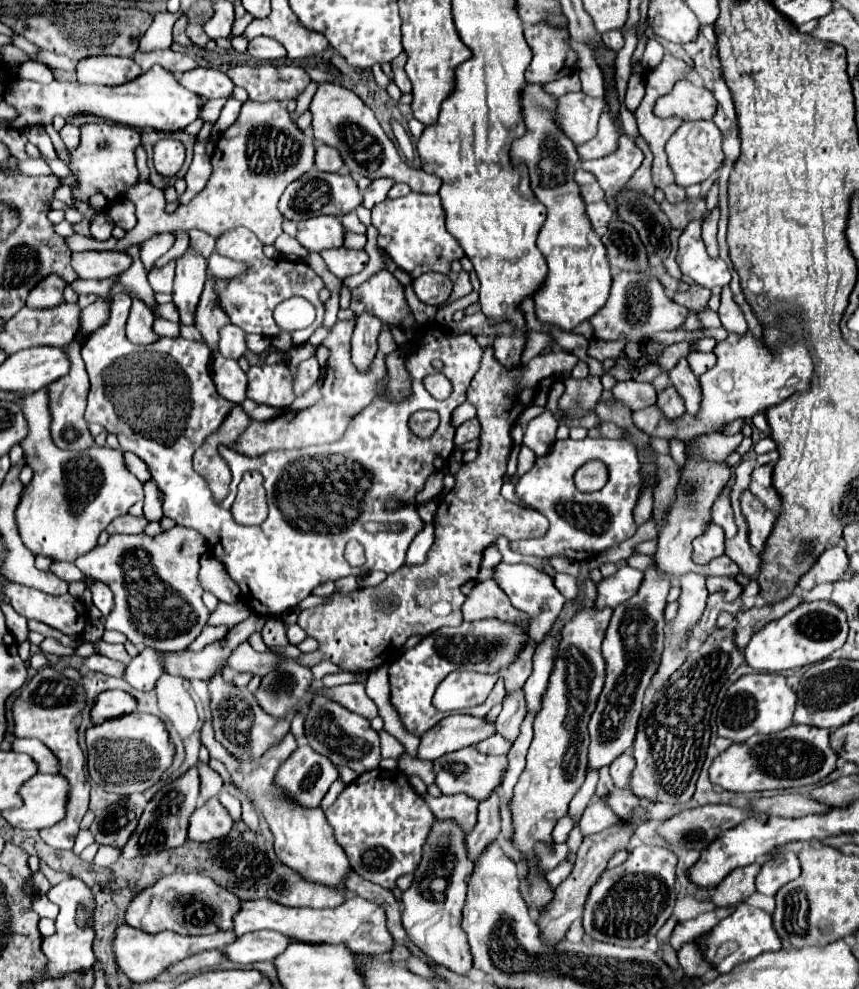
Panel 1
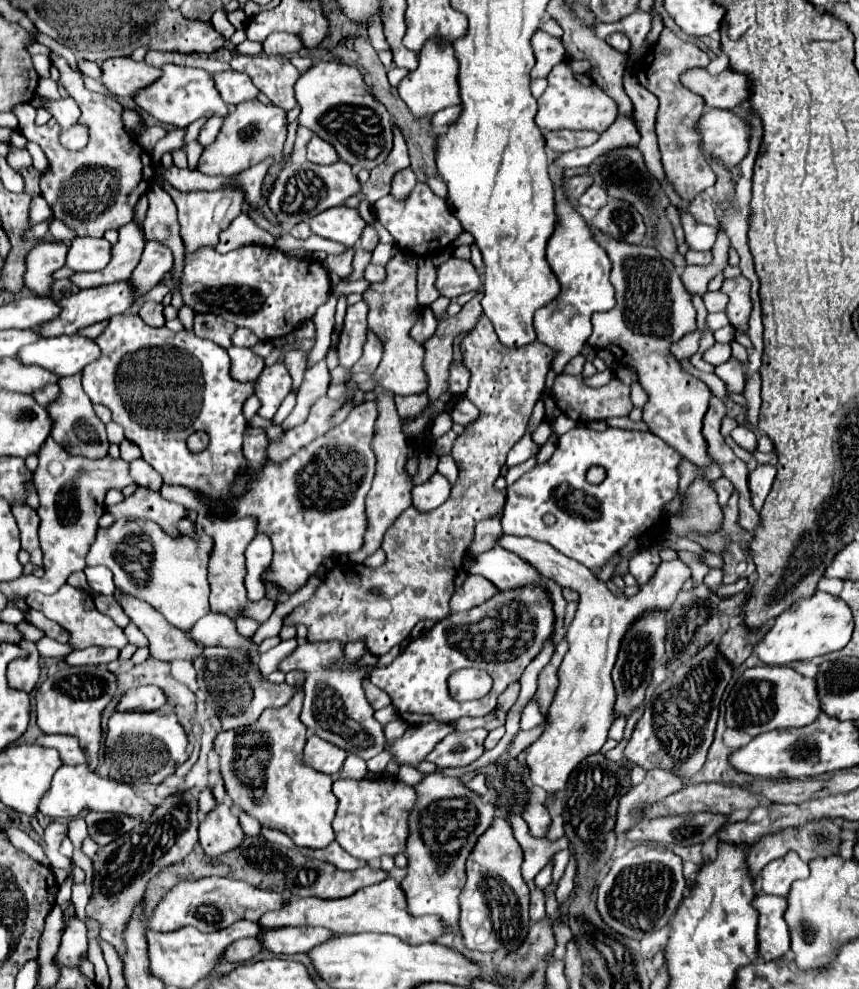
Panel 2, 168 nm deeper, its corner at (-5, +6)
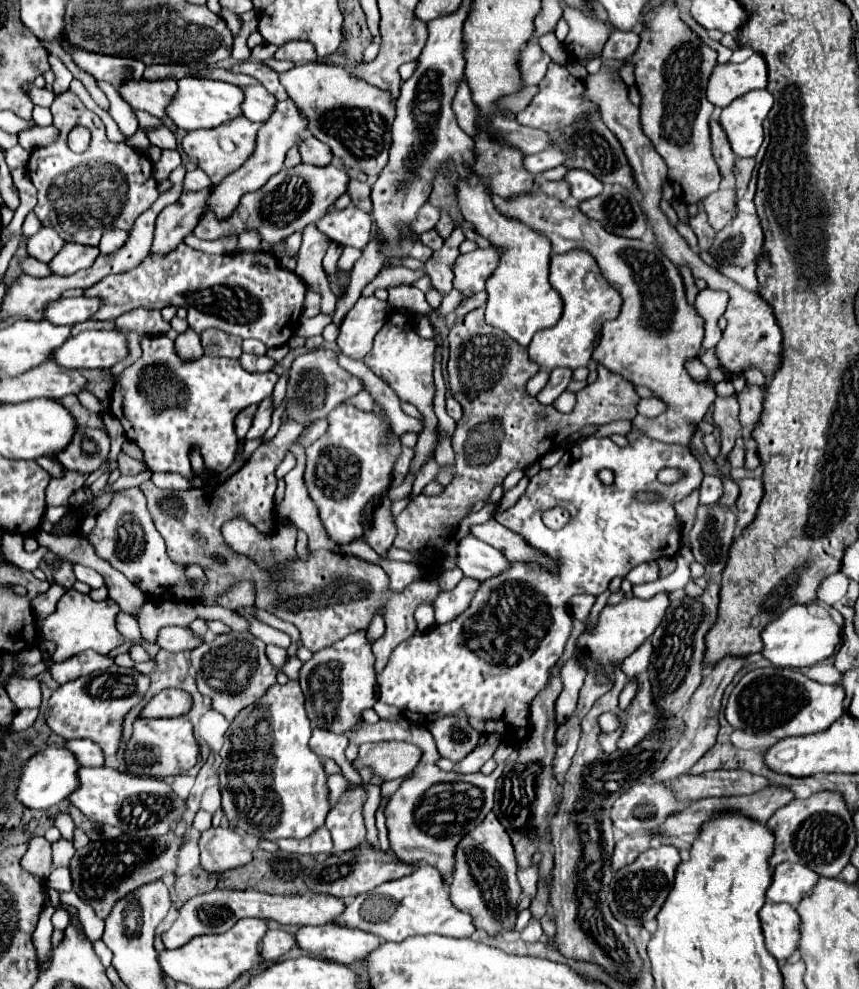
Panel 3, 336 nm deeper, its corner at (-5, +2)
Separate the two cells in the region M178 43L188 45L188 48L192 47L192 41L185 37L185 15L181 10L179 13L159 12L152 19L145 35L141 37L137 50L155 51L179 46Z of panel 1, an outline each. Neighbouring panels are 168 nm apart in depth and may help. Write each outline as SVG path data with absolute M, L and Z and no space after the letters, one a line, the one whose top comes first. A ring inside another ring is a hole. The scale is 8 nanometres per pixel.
M181 10L179 13L169 13L169 11L157 13L155 18L152 19L149 29L141 37L137 50L149 52L174 47L175 42L172 37L172 28L181 15Z
M185 15L178 17L176 23L174 23L172 28L172 37L174 39L175 45L188 45L188 48L192 47L192 41L185 37Z

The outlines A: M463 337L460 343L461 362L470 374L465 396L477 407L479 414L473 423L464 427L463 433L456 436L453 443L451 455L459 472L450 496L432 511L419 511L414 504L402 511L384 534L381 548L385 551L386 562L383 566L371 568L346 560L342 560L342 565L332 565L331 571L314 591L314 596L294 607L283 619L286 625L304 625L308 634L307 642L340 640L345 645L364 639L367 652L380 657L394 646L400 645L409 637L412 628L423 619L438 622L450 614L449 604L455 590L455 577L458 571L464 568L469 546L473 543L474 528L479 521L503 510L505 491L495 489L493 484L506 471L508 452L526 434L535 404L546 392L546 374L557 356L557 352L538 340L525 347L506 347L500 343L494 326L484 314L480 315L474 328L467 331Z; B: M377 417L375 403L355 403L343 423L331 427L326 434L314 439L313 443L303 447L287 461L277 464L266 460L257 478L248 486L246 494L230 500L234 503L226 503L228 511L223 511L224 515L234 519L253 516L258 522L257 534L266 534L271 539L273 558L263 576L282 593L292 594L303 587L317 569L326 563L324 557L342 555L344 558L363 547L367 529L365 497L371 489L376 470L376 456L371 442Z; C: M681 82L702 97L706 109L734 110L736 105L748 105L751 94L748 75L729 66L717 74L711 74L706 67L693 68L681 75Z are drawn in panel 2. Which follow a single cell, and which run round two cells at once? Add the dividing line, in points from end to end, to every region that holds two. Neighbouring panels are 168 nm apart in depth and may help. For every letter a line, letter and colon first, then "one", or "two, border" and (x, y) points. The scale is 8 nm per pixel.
A: one
B: one
C: one

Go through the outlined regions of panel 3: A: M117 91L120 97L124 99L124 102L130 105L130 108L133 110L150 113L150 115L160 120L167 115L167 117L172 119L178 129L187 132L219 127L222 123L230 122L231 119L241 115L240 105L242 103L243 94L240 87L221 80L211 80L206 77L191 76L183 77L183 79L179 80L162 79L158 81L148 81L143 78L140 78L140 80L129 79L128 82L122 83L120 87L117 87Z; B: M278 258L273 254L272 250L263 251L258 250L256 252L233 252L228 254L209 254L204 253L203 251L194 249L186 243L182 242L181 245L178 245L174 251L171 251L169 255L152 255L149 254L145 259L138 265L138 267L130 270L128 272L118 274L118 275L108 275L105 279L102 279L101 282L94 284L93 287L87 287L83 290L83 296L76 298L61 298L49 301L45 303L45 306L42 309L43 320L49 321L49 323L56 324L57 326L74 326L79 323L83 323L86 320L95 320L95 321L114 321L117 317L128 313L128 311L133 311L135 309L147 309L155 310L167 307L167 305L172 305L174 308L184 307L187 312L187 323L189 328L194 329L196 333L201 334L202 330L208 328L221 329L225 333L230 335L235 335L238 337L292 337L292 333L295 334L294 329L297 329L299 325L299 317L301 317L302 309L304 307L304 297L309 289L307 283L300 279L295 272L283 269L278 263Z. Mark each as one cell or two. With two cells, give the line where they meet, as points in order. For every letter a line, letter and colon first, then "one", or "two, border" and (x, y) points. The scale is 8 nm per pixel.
A: two, border (177, 80), (173, 96), (164, 110), (166, 114)
B: two, border (83, 296), (95, 297), (98, 300), (98, 306), (90, 316), (91, 319)

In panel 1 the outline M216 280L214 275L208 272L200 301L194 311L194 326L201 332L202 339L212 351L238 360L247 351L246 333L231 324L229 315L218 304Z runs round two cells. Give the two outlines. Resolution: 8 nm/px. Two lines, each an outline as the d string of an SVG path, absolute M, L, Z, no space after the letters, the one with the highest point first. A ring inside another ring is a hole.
M208 272L204 289L194 311L194 326L201 332L202 339L212 349L218 350L219 332L227 324L231 324L229 315L218 304L216 278Z
M225 325L219 332L218 353L230 359L240 359L247 351L245 336L245 331L236 325Z

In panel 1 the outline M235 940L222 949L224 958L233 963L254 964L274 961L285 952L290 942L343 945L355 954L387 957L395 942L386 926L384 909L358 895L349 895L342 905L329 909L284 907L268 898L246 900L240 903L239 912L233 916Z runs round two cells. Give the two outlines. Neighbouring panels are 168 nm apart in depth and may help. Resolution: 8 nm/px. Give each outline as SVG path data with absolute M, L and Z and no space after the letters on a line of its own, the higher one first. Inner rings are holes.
M349 895L342 905L329 909L284 907L268 898L246 900L240 903L239 912L233 916L233 932L236 937L255 931L271 930L284 934L290 942L309 944L343 945L355 954L387 957L395 942L386 926L384 909L358 895Z
M271 930L255 931L236 937L222 949L224 958L233 963L254 964L261 961L274 961L285 952L290 943L284 934Z

